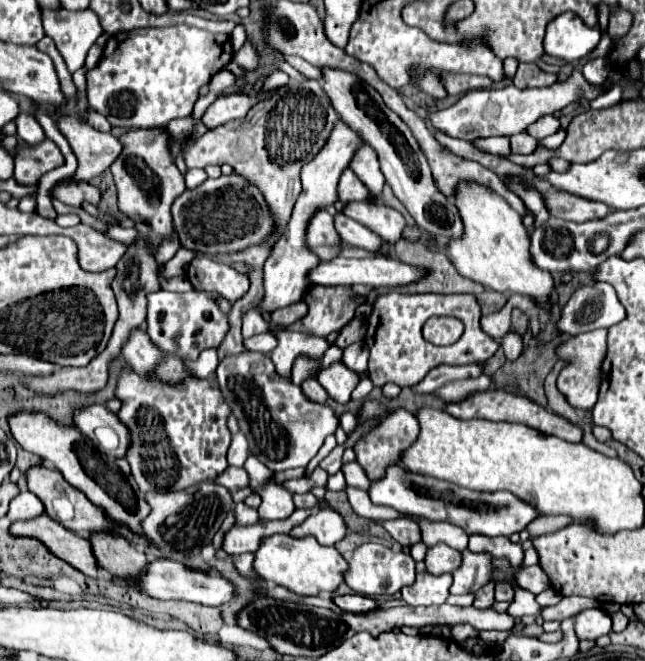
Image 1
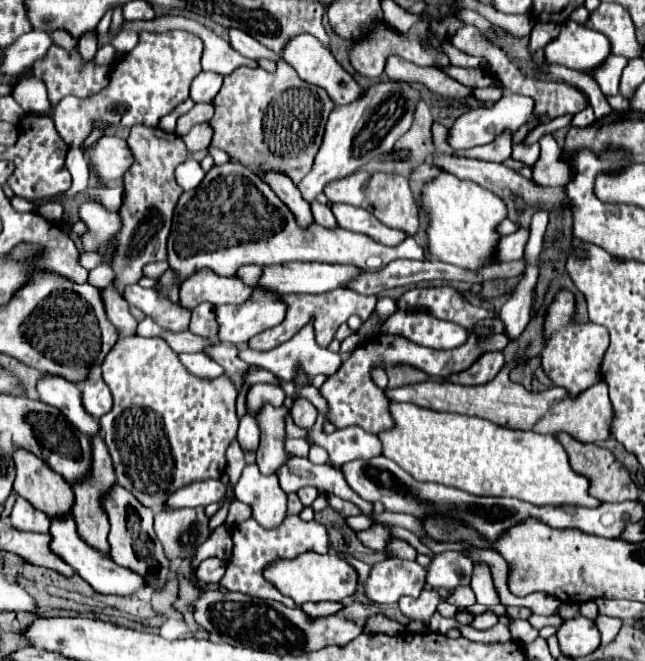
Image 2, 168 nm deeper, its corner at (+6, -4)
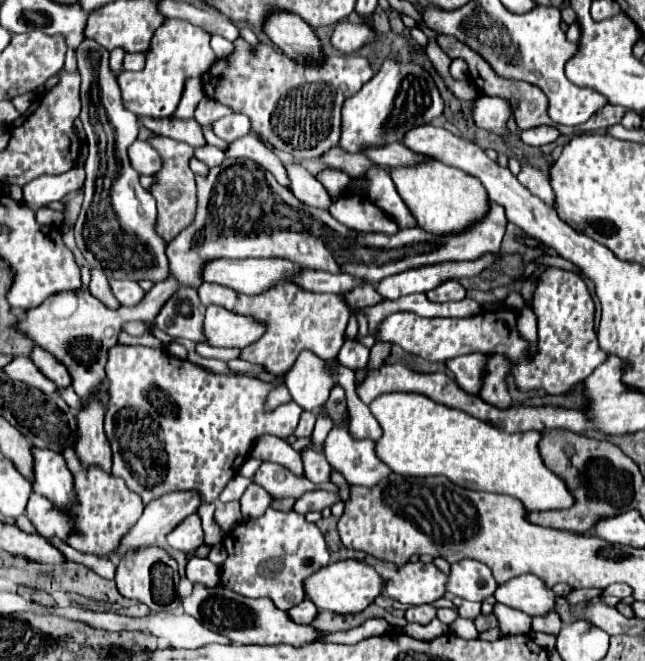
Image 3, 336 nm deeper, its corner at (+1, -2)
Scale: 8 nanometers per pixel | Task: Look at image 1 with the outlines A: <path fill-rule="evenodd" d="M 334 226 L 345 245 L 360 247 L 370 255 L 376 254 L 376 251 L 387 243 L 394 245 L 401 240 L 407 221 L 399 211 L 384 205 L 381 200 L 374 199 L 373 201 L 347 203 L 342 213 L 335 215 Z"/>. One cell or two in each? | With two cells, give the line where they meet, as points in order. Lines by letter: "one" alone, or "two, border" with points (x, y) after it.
A: two, border (342, 213), (363, 223), (386, 243)

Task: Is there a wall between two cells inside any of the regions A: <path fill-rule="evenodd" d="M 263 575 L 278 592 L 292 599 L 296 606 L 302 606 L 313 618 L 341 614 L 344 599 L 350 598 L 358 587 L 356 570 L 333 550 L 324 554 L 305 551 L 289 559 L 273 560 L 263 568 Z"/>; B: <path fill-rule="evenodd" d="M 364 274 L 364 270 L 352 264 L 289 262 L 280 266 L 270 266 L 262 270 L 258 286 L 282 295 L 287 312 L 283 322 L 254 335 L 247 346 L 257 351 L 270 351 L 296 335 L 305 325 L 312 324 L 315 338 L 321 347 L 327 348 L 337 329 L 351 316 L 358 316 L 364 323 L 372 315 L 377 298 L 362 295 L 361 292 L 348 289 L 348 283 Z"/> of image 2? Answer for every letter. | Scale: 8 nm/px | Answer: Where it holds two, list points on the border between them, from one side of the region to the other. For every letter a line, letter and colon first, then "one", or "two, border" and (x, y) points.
A: two, border (342, 603), (335, 600), (321, 600), (306, 602), (302, 606)
B: two, border (346, 287), (326, 290), (323, 293), (287, 293), (282, 296)

